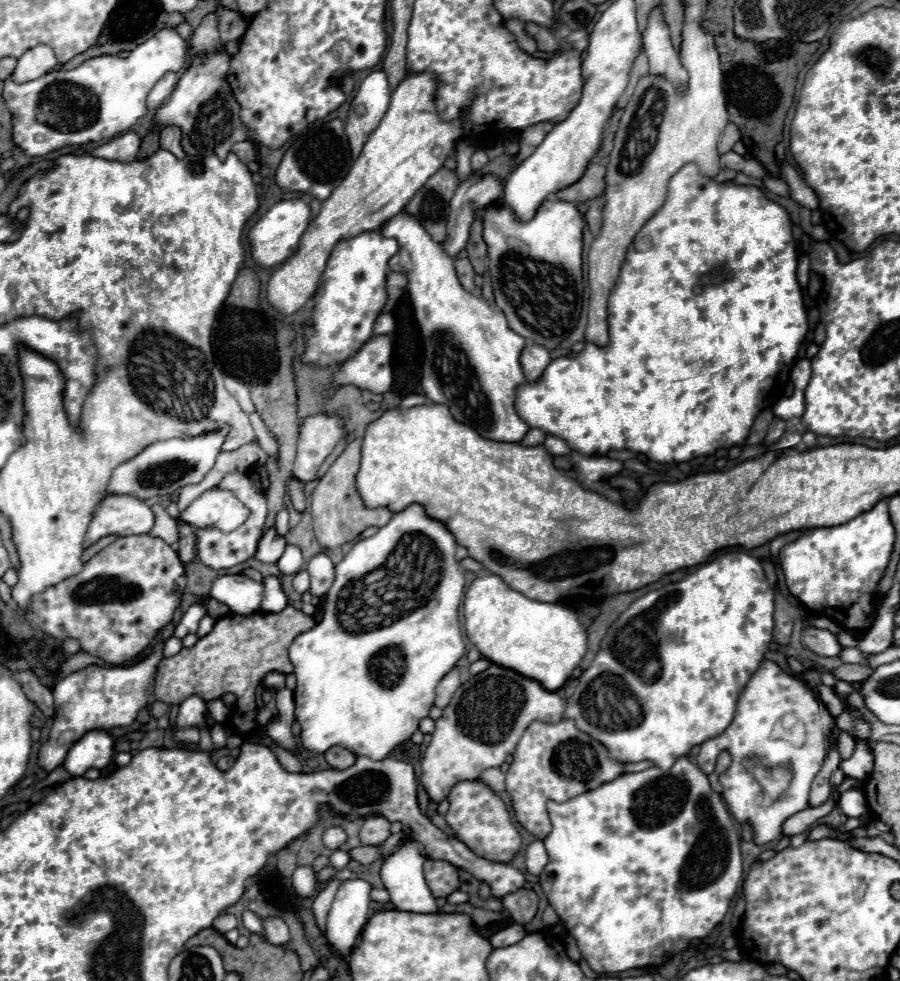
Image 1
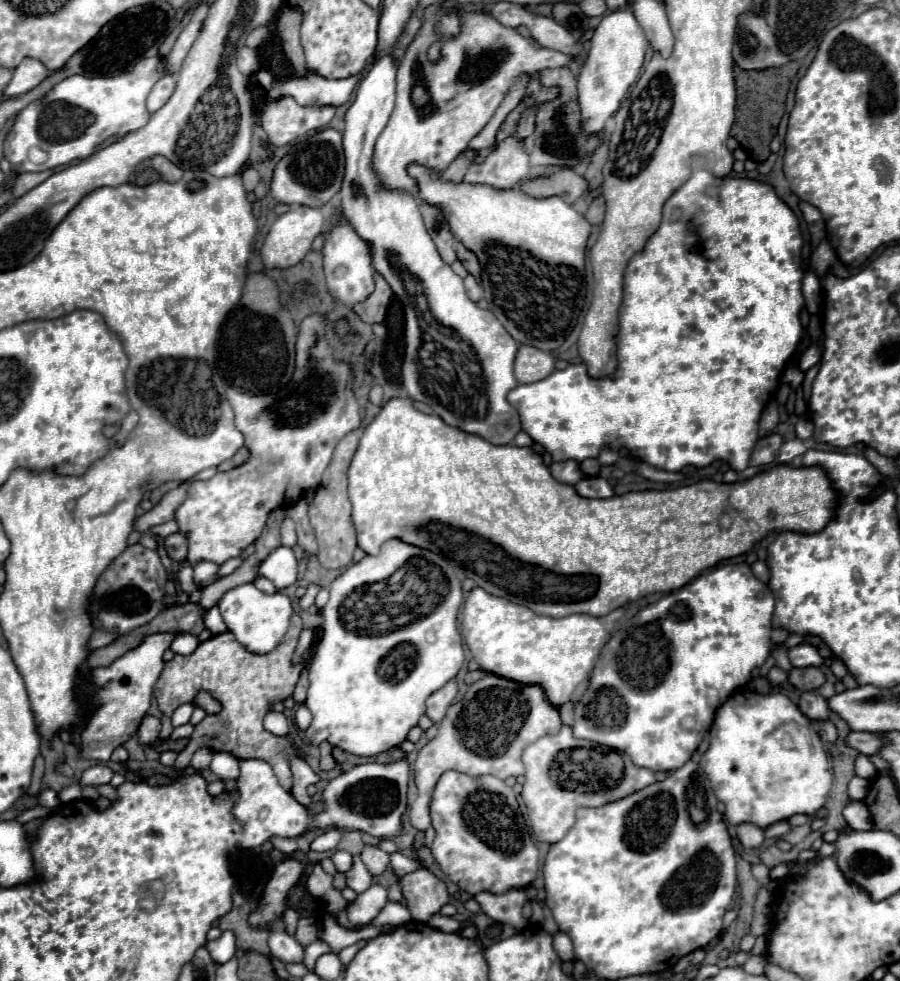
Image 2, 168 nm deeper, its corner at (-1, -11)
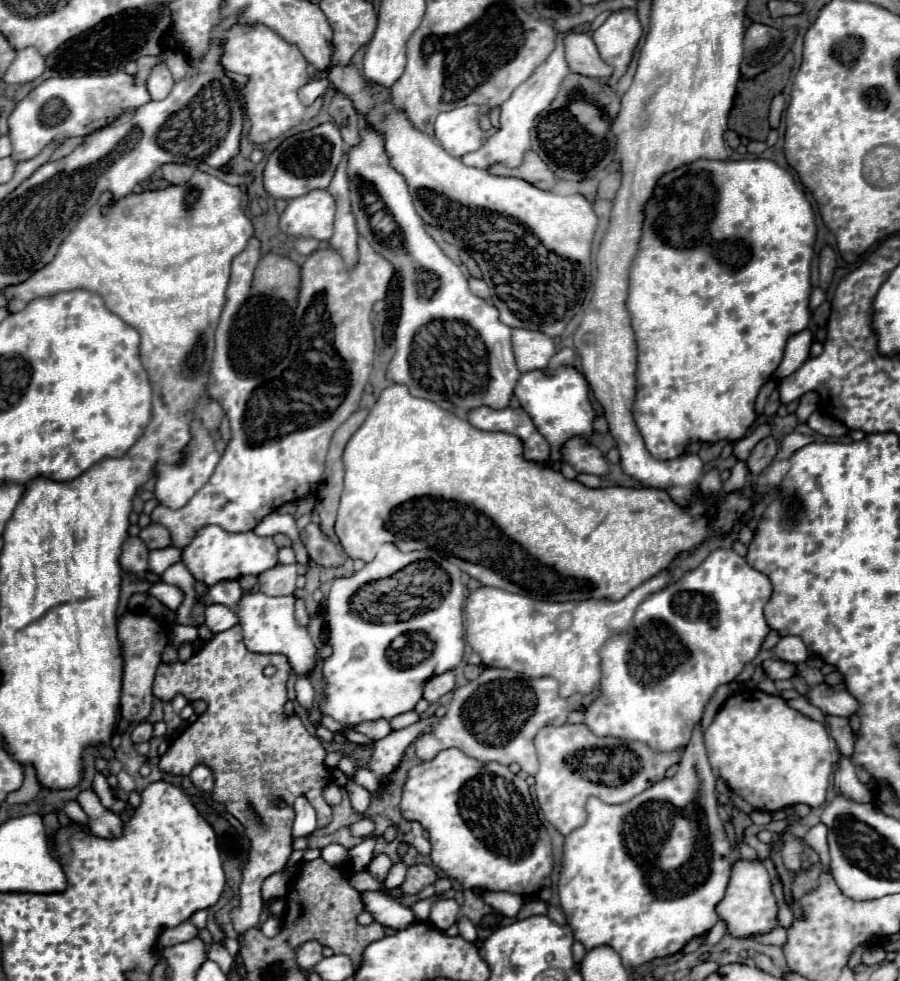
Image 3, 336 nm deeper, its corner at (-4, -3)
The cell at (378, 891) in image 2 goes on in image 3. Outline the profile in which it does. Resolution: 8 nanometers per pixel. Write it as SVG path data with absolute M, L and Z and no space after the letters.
M401 861L401 863L395 863L391 869L389 869L389 873L387 873L387 877L379 883L381 885L381 893L385 893L385 895L389 895L389 891L391 889L397 889L397 887L401 887L401 883L403 883L403 879L405 879L405 871L407 871L407 867L405 867L405 863Z

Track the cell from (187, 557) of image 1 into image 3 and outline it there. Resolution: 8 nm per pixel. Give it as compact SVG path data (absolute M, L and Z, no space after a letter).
M151 523L149 527L141 529L141 535L139 535L149 549L165 549L165 547L171 547L171 533L167 527L163 525L157 525L157 523Z

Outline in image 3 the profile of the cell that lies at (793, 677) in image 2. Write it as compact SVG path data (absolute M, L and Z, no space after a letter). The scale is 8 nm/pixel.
M767 659L763 663L763 669L767 671L767 675L777 681L777 679L791 679L795 675L799 675L799 669L797 665L793 663L787 663L787 661L781 661L781 659Z

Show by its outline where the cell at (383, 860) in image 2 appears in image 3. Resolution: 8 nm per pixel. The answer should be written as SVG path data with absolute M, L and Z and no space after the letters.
M379 853L379 855L375 855L373 857L373 861L369 863L369 867L367 867L367 871L377 879L377 881L383 881L385 879L385 875L387 875L387 871L391 869L391 859L389 859L389 855L385 855L385 853Z

